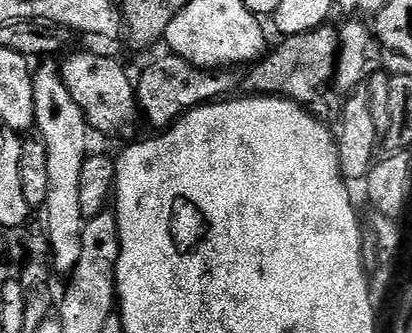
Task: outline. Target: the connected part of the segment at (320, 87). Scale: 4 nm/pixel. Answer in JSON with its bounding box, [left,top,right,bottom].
[243,25,342,124]

